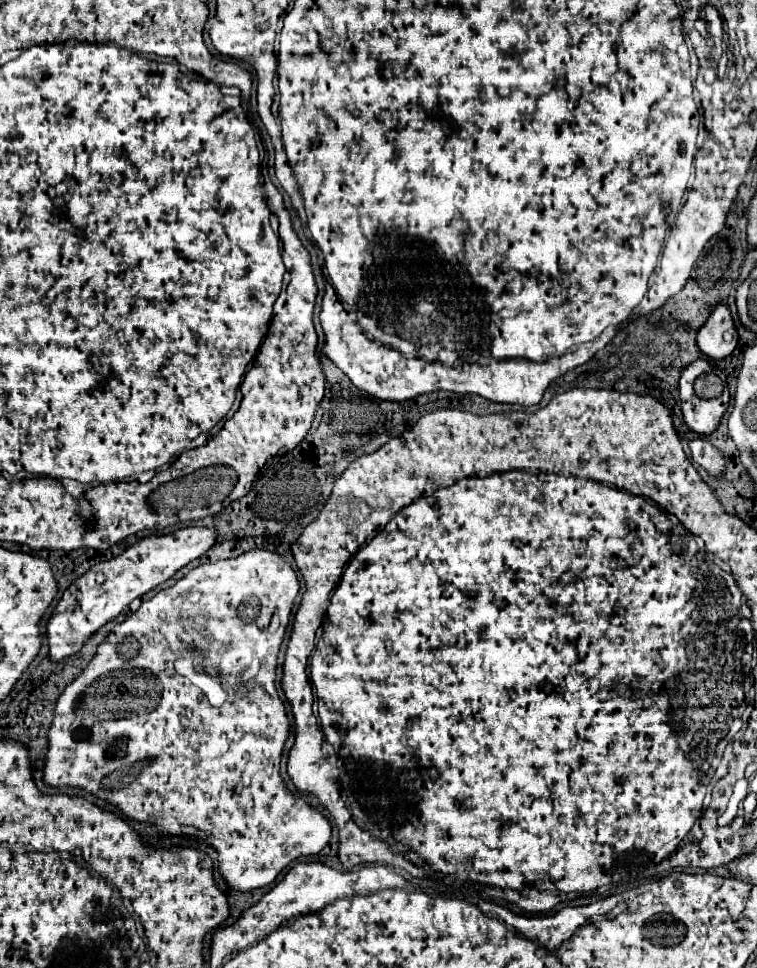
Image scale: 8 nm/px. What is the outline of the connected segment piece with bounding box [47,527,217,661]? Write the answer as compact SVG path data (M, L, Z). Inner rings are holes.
M183 527L175 533L167 535L149 535L139 539L119 557L93 565L85 575L75 579L63 597L59 599L57 607L53 609L53 617L47 623L47 639L49 639L49 653L53 661L61 661L65 657L75 655L83 643L107 621L115 619L133 599L145 595L147 591L155 589L157 585L171 579L181 567L187 563L203 557L217 541L217 531L209 527ZM103 573L107 579L105 583L97 583L97 575Z

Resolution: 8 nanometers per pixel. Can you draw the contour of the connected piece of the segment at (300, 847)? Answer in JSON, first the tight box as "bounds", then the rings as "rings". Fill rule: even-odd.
{"bounds":[43,549,331,891],"rings":[[[251,549],[241,553],[235,559],[225,559],[225,561],[215,561],[215,563],[203,563],[199,567],[195,567],[193,571],[189,571],[183,579],[179,579],[173,587],[169,589],[161,589],[151,601],[145,601],[137,613],[133,613],[131,617],[127,617],[123,623],[115,625],[111,629],[111,633],[107,635],[107,639],[97,647],[95,657],[89,661],[89,665],[81,671],[81,675],[69,683],[63,693],[57,699],[55,705],[55,717],[53,723],[49,727],[47,739],[47,753],[45,753],[45,767],[43,767],[43,781],[51,787],[79,787],[85,789],[87,793],[117,805],[117,809],[127,815],[129,819],[141,821],[141,823],[155,823],[157,825],[157,835],[159,837],[181,837],[183,831],[187,827],[195,827],[199,833],[199,837],[203,835],[205,843],[211,845],[217,855],[219,855],[219,873],[221,877],[227,881],[227,885],[235,891],[251,891],[251,889],[259,889],[265,885],[271,885],[277,875],[295,859],[303,857],[303,855],[315,855],[319,853],[331,837],[331,823],[329,819],[319,813],[317,809],[313,809],[307,801],[295,797],[287,785],[283,783],[281,775],[279,775],[279,761],[281,761],[281,753],[285,747],[285,741],[289,737],[289,729],[291,723],[287,719],[285,713],[285,705],[281,697],[279,697],[276,686],[276,665],[277,654],[289,623],[289,615],[293,609],[293,599],[299,593],[299,579],[297,573],[289,567],[289,563],[277,553],[277,551],[269,551],[269,549]],[[179,640],[183,643],[185,652],[187,647],[195,647],[197,657],[203,655],[203,669],[211,675],[219,675],[223,681],[239,681],[245,683],[247,679],[257,679],[255,689],[245,697],[245,699],[237,699],[233,697],[235,687],[225,687],[225,691],[229,693],[227,701],[221,707],[213,707],[207,701],[199,703],[199,687],[195,687],[187,677],[177,675],[173,663],[177,657],[171,650],[170,643]],[[254,664],[260,664],[258,671],[254,670]]]}

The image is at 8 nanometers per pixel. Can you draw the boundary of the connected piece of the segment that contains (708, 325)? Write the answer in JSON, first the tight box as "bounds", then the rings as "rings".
{"bounds":[697,301,739,359],"rings":[[[721,301],[709,315],[709,319],[703,323],[703,327],[697,333],[697,345],[709,359],[723,359],[733,353],[737,347],[739,333],[735,329],[733,317],[729,307]]]}

